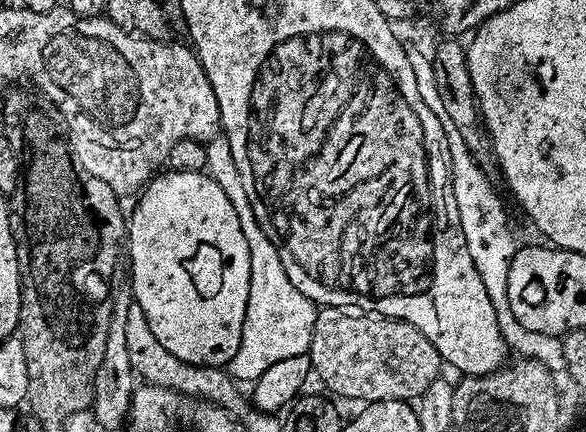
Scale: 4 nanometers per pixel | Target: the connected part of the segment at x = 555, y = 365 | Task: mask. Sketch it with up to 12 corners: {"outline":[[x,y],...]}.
{"outline":[[462,142],[454,202],[474,270],[505,345],[553,374],[561,337],[526,330],[508,309],[508,261],[518,251],[508,214]]}

